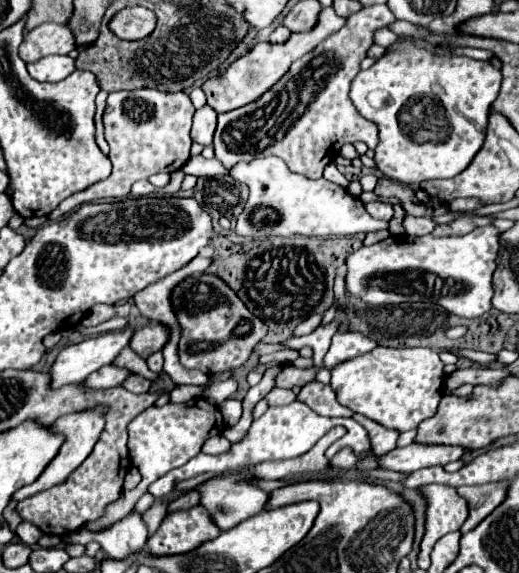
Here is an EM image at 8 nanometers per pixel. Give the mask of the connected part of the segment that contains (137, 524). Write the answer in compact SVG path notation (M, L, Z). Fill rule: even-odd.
M131 511L105 531L93 533L87 529L77 529L75 533L63 537L63 541L85 546L91 541L97 541L109 557L123 557L127 553L135 553L142 549L147 541L147 535L149 533L147 523L143 521L143 513Z

